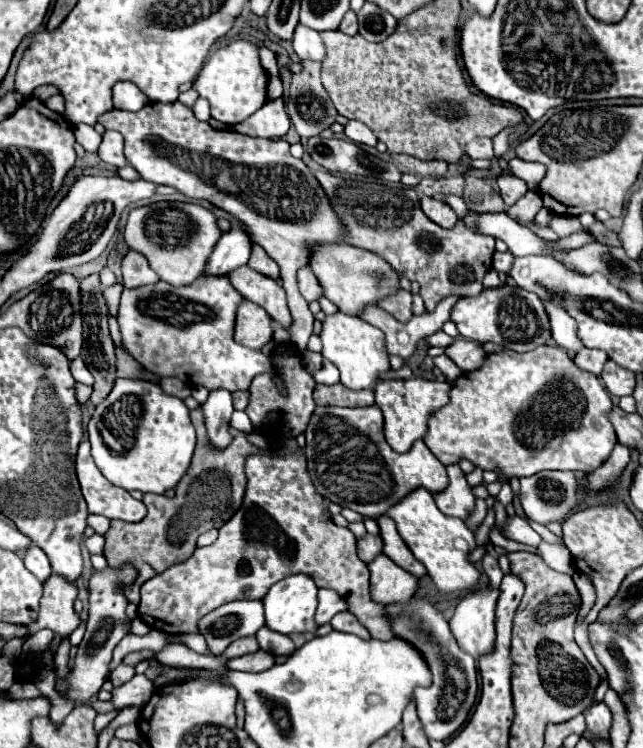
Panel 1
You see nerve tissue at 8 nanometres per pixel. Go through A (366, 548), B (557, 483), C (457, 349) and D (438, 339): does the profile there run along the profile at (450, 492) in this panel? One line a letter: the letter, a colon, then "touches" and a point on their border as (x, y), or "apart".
A: apart
B: apart
C: apart
D: apart

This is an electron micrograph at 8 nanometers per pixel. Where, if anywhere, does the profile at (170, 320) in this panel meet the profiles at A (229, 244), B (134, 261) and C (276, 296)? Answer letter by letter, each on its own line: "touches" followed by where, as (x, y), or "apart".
A: touches (215, 276)
B: touches (142, 285)
C: touches (234, 288)

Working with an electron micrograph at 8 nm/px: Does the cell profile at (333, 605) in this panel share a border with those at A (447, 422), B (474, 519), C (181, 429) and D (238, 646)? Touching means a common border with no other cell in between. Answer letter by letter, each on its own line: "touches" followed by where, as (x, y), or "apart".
A: apart
B: apart
C: apart
D: apart

